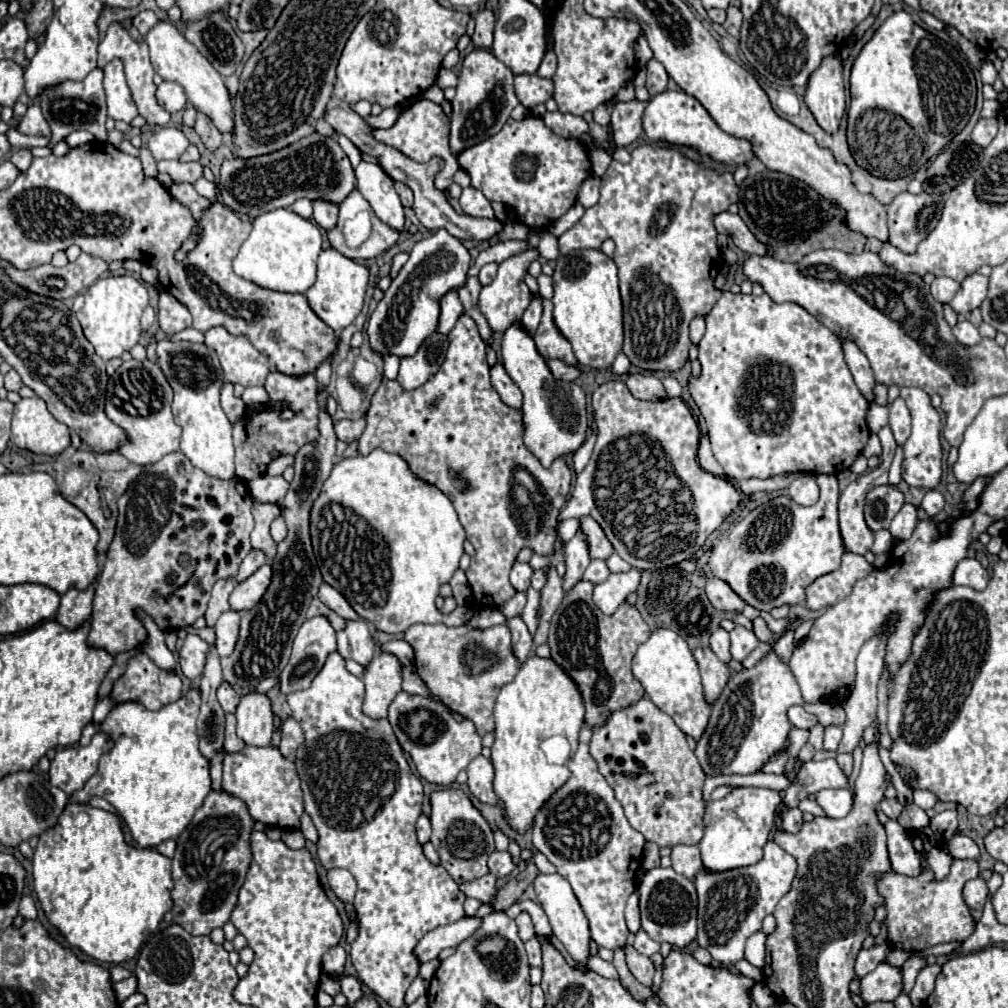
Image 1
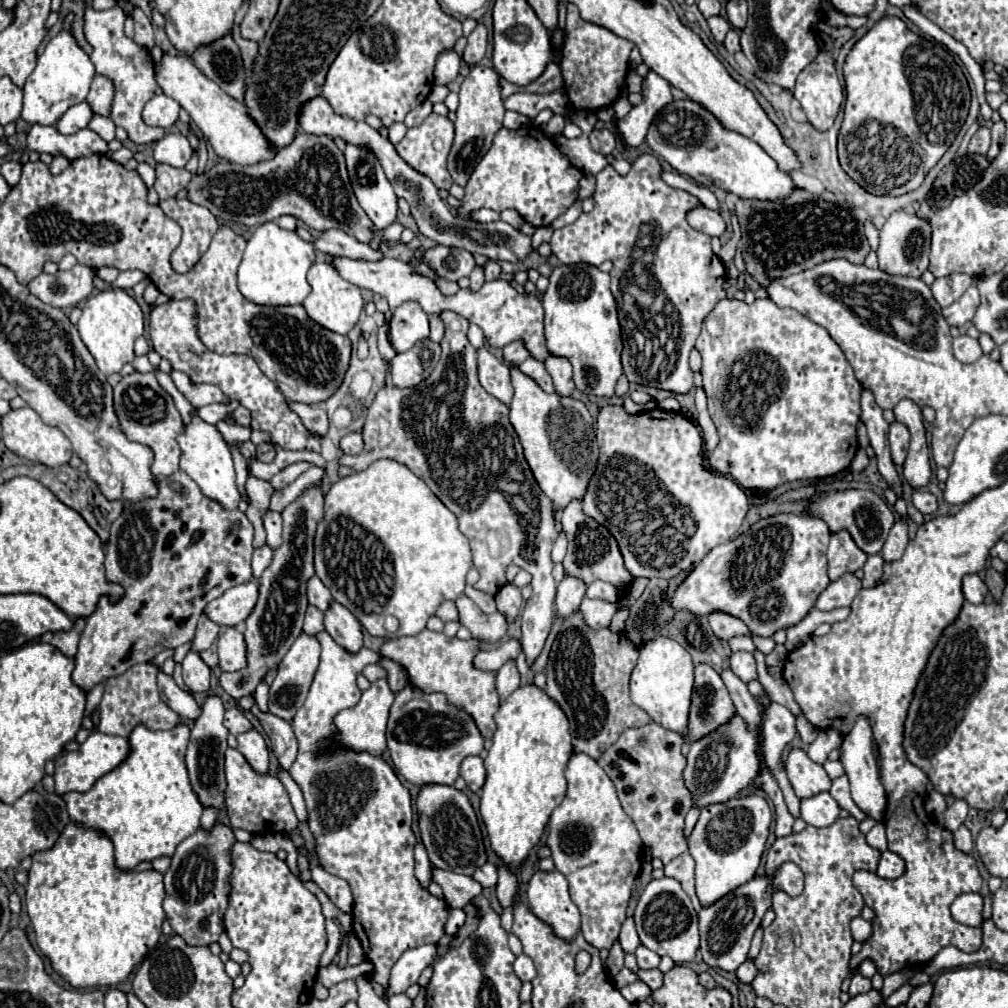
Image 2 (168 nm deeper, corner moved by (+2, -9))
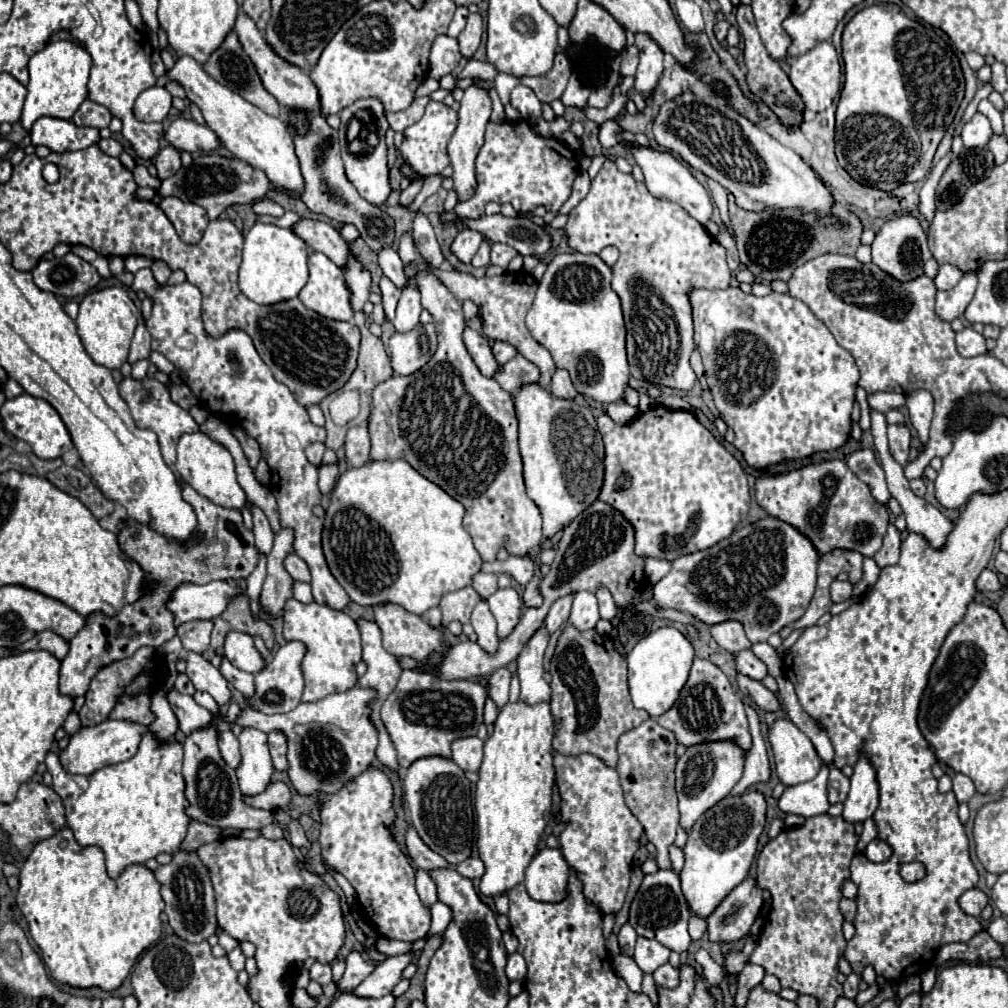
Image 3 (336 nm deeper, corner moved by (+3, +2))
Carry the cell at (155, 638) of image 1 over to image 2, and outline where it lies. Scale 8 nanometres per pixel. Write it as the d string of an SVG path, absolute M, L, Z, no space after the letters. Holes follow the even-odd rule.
M164 671L158 673L158 689L160 689L160 695L164 699L164 703L168 703L182 719L196 719L200 715L200 707L198 703L194 701L194 697L180 689L172 675L166 675Z

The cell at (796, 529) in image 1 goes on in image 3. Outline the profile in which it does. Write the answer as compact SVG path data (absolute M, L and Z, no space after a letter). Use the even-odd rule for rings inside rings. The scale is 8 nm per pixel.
M765 518L733 532L729 538L717 542L707 550L699 550L675 558L669 574L651 586L651 594L657 608L673 608L673 610L689 612L707 626L721 624L727 620L737 620L743 624L751 644L757 644L757 642L767 642L771 634L779 632L783 626L803 616L815 592L817 564L819 564L819 554L803 534L799 534L791 524L785 524L777 518Z

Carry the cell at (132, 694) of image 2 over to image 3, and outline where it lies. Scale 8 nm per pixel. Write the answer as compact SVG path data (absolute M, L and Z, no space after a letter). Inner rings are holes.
M143 692L135 698L123 698L111 712L109 718L115 720L133 720L139 724L151 724L153 722L153 712L149 710L151 704L151 694Z

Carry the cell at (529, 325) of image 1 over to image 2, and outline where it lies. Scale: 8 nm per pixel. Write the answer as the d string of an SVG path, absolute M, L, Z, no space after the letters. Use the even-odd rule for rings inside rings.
M512 341L512 343L506 345L502 351L504 351L504 359L506 359L508 365L520 365L524 359L530 357L530 355L528 355L528 349L526 349L524 343L520 343L520 341Z

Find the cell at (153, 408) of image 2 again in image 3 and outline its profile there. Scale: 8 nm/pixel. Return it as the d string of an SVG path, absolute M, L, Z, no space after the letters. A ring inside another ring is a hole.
M125 378L119 384L119 394L127 402L137 428L149 428L159 436L159 446L161 446L161 454L165 458L165 464L169 468L173 468L173 464L175 464L175 446L177 446L179 438L187 432L199 432L199 424L193 420L193 416L187 410L183 410L175 402L171 402L169 390L161 382L157 382L155 378L145 378L145 380Z

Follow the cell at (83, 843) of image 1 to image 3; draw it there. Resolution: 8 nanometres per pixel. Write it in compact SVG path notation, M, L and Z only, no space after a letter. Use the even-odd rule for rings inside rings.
M69 828L59 830L33 848L31 856L21 868L17 894L17 906L29 924L29 934L39 946L45 966L57 982L71 988L85 990L97 986L105 992L117 990L137 958L161 936L159 916L165 908L165 902L159 894L159 882L155 880L153 872L141 864L133 864L125 868L117 880L109 878L101 848L79 846Z

